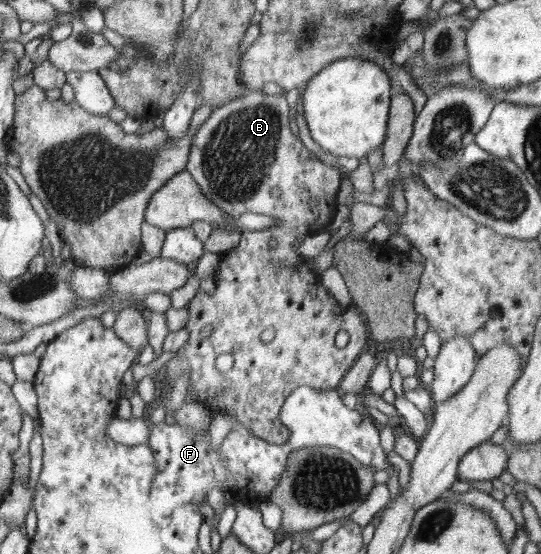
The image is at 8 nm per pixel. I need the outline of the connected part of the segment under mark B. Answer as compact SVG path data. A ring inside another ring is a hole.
M262 90L250 91L216 107L211 118L196 131L186 171L202 192L234 219L250 212L275 217L282 223L280 227L268 228L266 231L247 231L236 248L222 252L222 262L214 272L217 287L214 288L214 294L205 294L200 290L187 305L190 311L186 326L188 342L163 367L168 374L165 378L170 387L184 371L190 371L187 393L194 397L192 402L204 404L212 416L218 413L235 416L238 423L252 435L280 445L286 441L288 434L280 423L278 412L290 392L304 385L321 391L338 389L345 377L344 372L348 372L352 362L358 358L368 336L366 326L352 304L351 340L344 348L334 346L334 336L342 328L338 316L346 312L346 307L342 308L330 300L330 294L322 288L316 276L310 274L306 258L298 254L298 246L307 236L323 232L324 226L330 224L336 212L332 208L340 176L335 165L322 162L292 134L289 110L286 96L268 95ZM272 240L277 240L274 248ZM220 354L232 354L234 358L232 368L226 372L216 368Z

